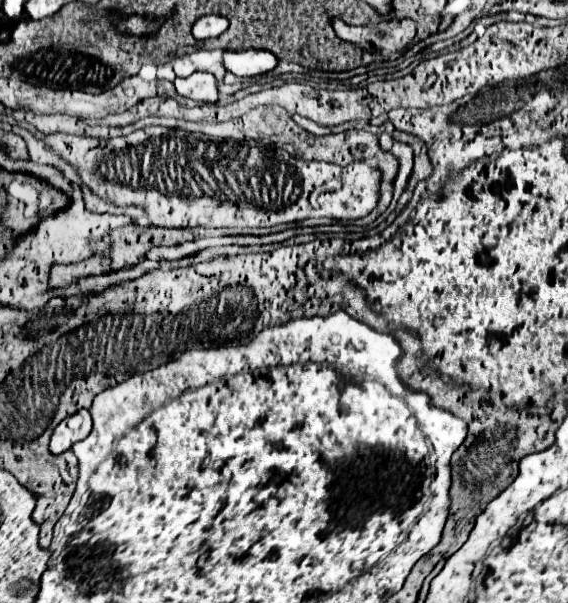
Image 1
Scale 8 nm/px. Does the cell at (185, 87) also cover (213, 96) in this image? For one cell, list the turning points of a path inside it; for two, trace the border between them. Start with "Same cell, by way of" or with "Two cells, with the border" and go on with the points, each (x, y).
Same cell, by way of (186, 86)

